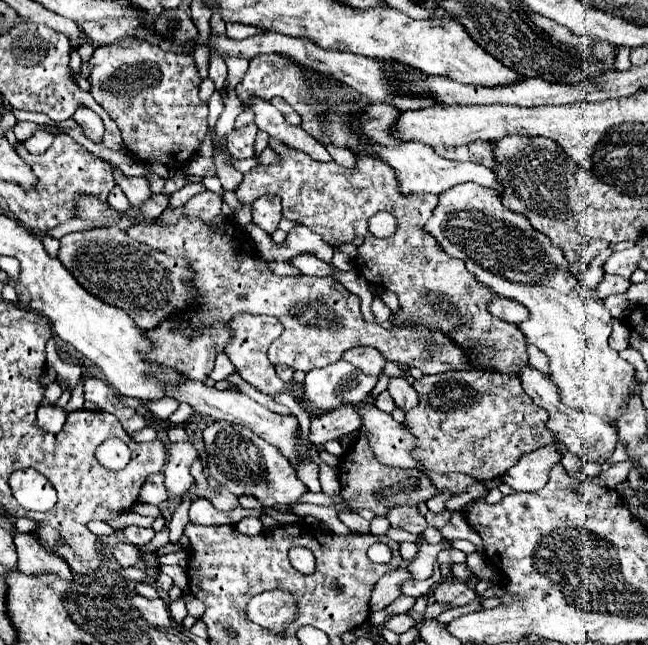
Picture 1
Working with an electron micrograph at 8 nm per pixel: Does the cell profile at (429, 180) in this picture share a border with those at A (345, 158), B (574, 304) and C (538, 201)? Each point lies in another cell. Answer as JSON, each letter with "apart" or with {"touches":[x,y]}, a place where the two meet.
{"A":"apart","B":{"touches":[473,183]},"C":{"touches":[497,179]}}

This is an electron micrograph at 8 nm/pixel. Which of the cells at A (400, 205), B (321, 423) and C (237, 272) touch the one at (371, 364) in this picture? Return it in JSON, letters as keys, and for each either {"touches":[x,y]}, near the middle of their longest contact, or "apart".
{"A":"apart","B":"apart","C":{"touches":[371,347]}}

